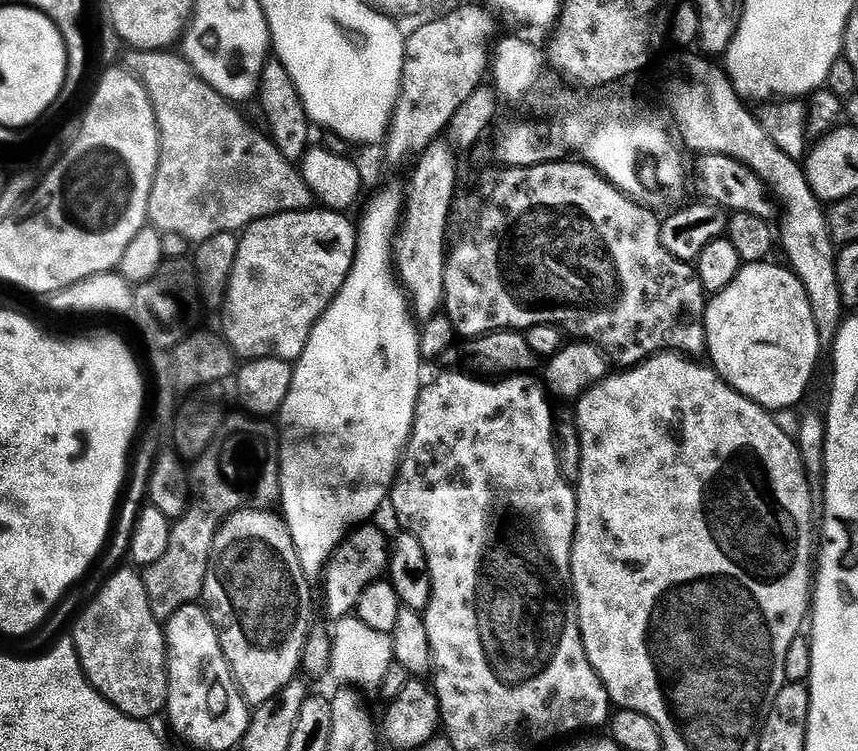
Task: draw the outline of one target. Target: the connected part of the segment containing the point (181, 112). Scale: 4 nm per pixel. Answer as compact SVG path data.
M161 50L158 52L137 51L136 56L130 63L131 71L139 76L144 84L144 89L150 94L150 102L154 106L154 114L158 122L158 130L160 131L160 161L158 162L158 170L154 178L154 186L150 190L150 206L148 207L148 219L151 227L157 228L158 231L164 233L164 225L173 223L174 225L192 228L193 245L199 246L204 241L214 238L214 234L222 234L223 232L236 233L236 224L241 224L247 228L249 224L256 220L261 220L267 216L273 216L279 212L303 212L314 204L314 197L308 188L308 183L304 177L300 175L299 167L293 161L287 160L286 157L276 149L276 145L263 131L255 132L250 125L244 121L244 116L239 112L235 103L229 102L222 94L218 94L208 85L194 69L189 66L188 61L183 55L177 54L172 50Z

